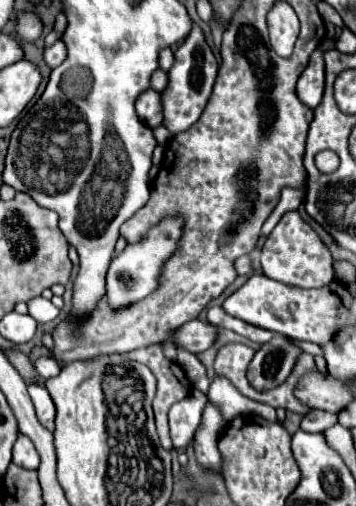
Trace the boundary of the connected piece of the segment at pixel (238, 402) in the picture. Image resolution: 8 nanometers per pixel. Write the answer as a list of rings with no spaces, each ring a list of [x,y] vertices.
[[[216,376],[208,390],[208,400],[220,410],[226,422],[236,416],[258,415],[271,422],[278,422],[276,409],[268,404],[244,398],[226,378]]]

